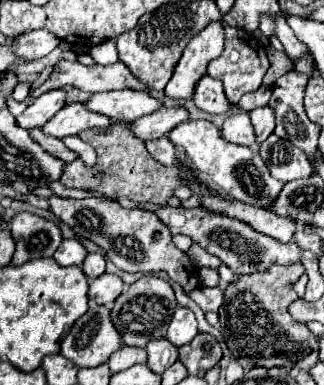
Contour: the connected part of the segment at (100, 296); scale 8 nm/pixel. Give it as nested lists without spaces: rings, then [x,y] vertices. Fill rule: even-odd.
[[[104,273],[100,277],[96,277],[96,281],[90,283],[90,291],[88,297],[92,301],[96,301],[96,305],[112,305],[116,301],[116,297],[122,293],[122,279],[110,273]]]

